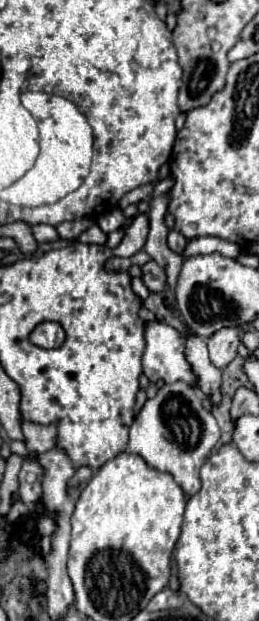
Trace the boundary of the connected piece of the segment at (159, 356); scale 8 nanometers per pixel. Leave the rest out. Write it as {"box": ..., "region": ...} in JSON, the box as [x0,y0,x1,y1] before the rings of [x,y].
{"box":[142,321,198,389],"region":[[[152,321],[146,323],[146,349],[142,355],[144,375],[150,383],[174,383],[186,381],[198,389],[198,377],[192,365],[186,361],[186,337],[174,327]]]}

